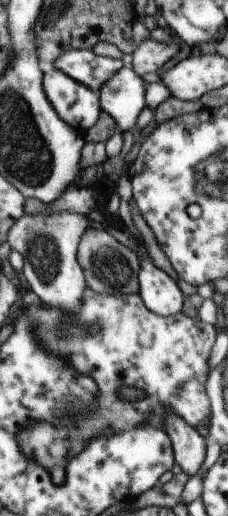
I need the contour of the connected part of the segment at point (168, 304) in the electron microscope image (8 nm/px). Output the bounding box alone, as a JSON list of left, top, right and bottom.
[135,249,183,317]

